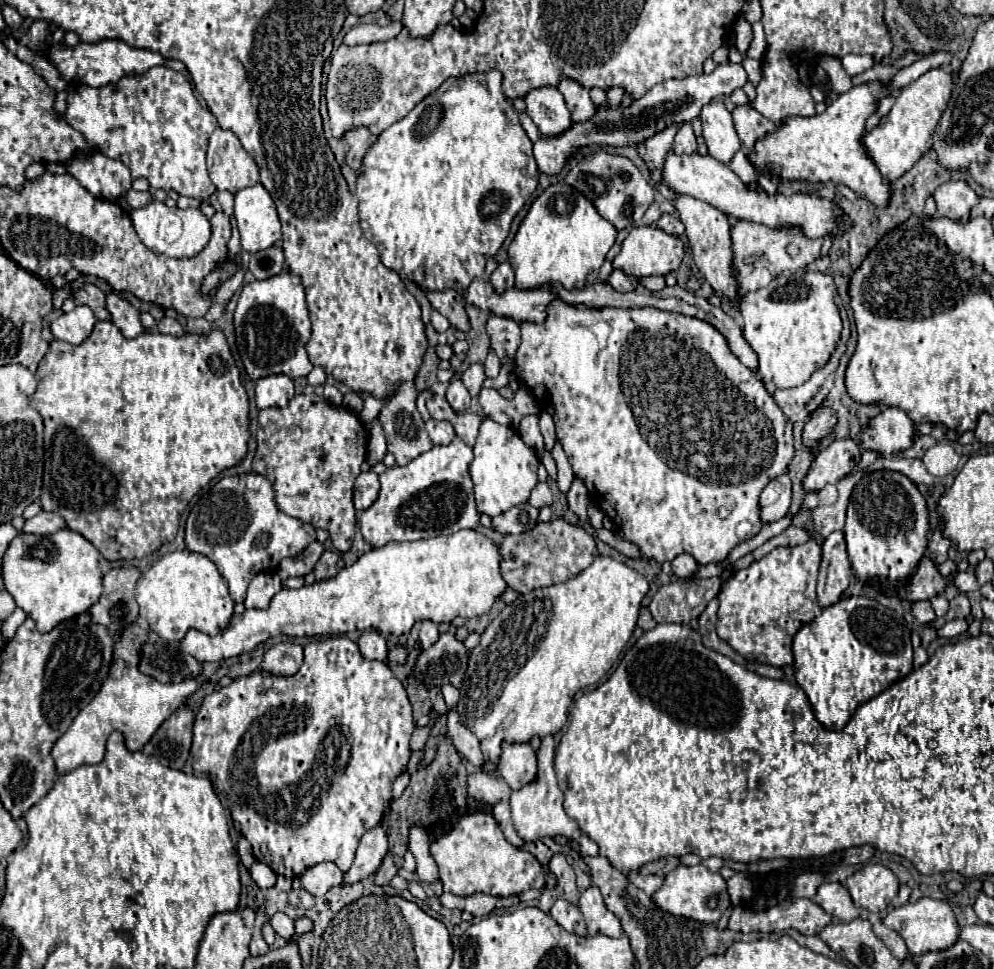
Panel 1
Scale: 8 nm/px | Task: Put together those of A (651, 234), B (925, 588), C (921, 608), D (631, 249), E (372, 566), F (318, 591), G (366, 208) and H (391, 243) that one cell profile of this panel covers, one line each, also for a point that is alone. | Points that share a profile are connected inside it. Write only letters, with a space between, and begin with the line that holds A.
A D
B
C
E F
G H

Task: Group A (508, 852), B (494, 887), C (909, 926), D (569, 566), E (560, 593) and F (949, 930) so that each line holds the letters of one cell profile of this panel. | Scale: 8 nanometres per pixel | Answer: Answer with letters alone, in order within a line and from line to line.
A B
C F
D
E

